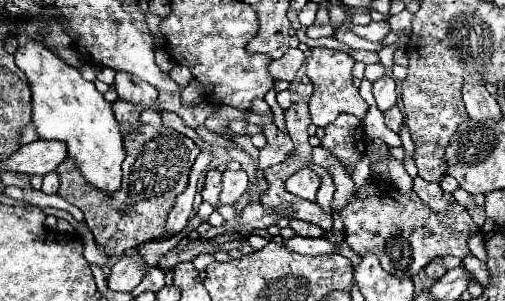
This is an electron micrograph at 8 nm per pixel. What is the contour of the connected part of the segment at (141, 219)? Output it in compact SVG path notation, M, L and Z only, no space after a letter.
M141 124L135 130L125 130L125 126L121 126L121 134L125 160L121 188L117 192L103 194L103 190L85 182L69 156L57 168L61 180L59 196L85 214L85 224L93 232L97 246L101 246L109 258L121 258L127 248L137 248L139 244L165 234L167 214L173 208L177 194L187 186L189 170L193 166L189 164L189 154L199 154L197 144L167 126Z

